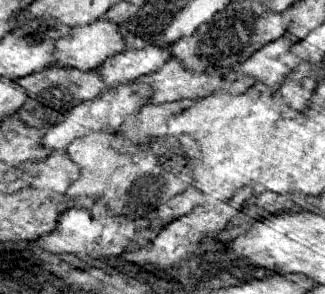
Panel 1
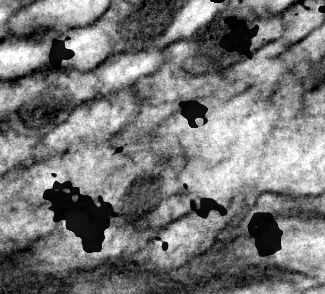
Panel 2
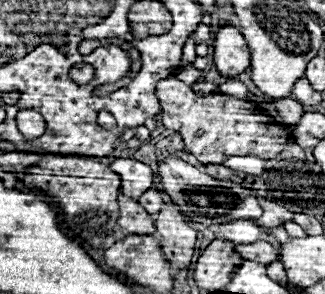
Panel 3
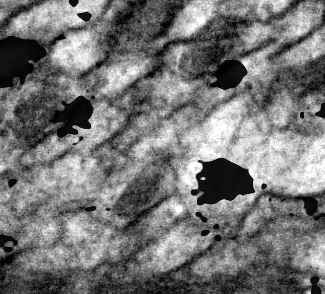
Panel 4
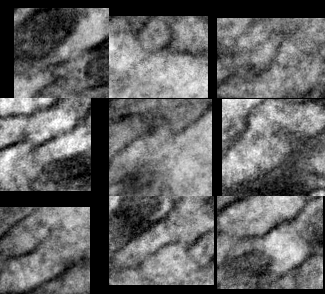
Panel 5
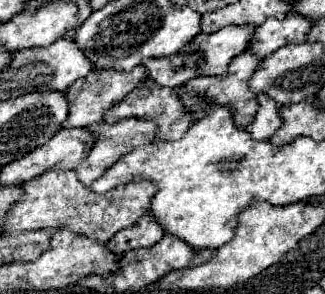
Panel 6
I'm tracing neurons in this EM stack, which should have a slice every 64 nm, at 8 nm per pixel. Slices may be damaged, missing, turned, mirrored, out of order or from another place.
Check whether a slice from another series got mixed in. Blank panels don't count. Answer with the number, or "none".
3

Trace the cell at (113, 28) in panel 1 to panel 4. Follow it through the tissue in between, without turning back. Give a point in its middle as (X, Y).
(77, 51)

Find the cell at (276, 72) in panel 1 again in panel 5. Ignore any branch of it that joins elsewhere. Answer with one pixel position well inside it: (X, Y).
(8, 169)

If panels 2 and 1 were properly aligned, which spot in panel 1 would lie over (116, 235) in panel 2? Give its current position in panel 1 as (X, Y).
(116, 235)

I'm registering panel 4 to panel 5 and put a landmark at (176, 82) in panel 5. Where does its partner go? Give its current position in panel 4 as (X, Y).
(294, 164)

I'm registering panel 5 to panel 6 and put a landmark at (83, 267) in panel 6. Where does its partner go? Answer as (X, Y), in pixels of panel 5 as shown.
(299, 88)

